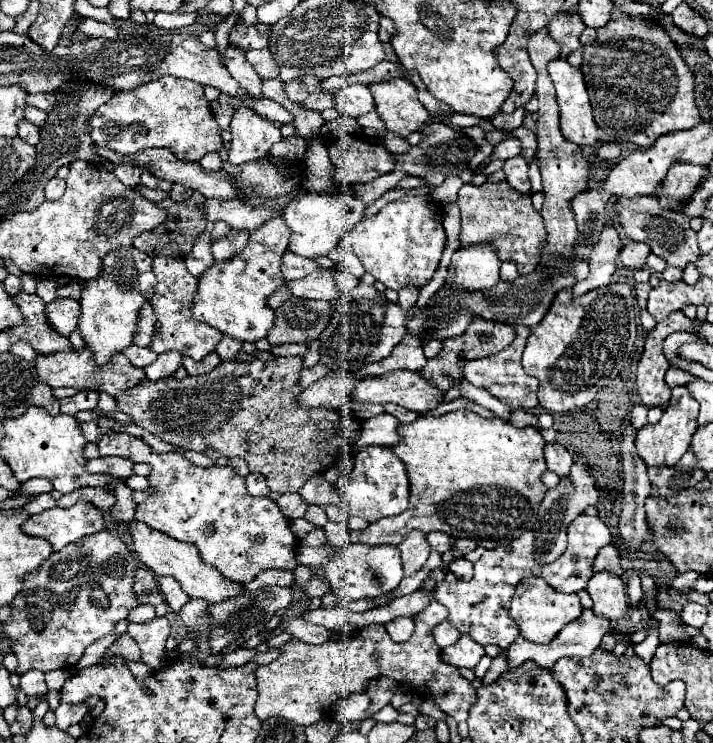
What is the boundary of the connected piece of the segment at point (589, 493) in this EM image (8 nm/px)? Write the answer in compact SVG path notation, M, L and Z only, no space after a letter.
M578 463L572 465L572 475L568 475L568 479L560 479L560 483L554 489L546 491L546 497L538 509L536 525L532 529L534 531L534 547L536 547L536 563L552 563L564 553L566 529L574 521L574 517L576 517L574 513L582 513L582 509L586 509L586 505L596 505L600 501L600 491L602 489L596 487L588 469Z

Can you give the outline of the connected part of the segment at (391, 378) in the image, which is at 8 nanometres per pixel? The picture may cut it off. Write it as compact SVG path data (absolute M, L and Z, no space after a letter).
M392 371L382 377L364 377L354 389L354 397L364 403L396 403L418 415L436 409L446 391L428 383L414 371Z

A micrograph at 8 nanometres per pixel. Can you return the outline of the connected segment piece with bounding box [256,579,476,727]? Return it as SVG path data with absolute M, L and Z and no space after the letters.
M426 579L420 585L420 591L428 593L432 603L424 607L424 611L416 613L414 623L416 629L406 643L392 643L390 635L376 635L376 627L370 625L358 631L350 639L326 641L322 645L310 645L300 639L290 639L280 647L280 655L266 667L256 669L258 677L258 701L256 701L256 717L266 721L270 717L284 717L298 725L312 725L320 719L329 718L330 709L338 699L348 693L362 693L364 683L386 673L388 679L398 683L408 683L412 687L421 688L422 694L434 699L434 703L456 721L466 721L472 703L476 701L476 689L470 681L466 681L460 671L452 665L446 665L440 659L440 647L434 643L432 629L448 617L448 609L444 609L434 597L436 581Z

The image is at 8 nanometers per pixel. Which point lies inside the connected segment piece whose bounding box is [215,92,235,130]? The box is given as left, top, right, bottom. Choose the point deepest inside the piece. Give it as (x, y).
(224, 114)

